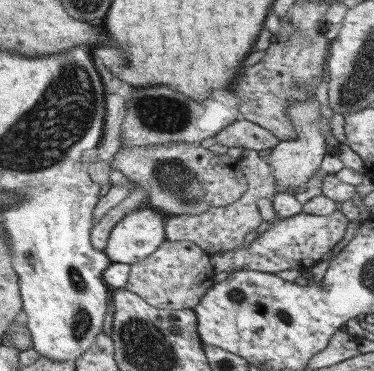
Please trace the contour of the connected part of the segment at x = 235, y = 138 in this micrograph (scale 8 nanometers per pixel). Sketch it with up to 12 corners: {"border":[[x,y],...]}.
{"border":[[236,120],[198,146],[264,152],[280,146],[270,132]]}

